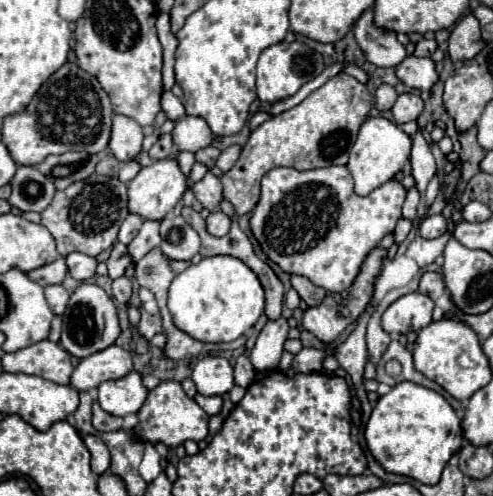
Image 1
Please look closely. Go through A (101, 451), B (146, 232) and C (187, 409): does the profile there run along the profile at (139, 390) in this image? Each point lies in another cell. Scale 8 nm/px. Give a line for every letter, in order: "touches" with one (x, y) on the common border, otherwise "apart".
A: apart
B: apart
C: touches (144, 402)

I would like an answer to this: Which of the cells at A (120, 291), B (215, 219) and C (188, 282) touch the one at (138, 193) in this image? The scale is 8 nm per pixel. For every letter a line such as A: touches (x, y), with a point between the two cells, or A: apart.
A: apart
B: apart
C: apart

